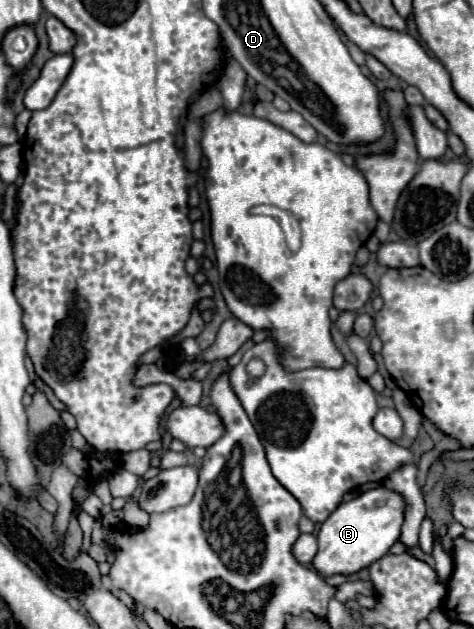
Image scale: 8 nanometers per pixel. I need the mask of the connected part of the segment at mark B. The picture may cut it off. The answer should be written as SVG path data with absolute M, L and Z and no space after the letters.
M388 486L366 490L354 500L340 504L318 532L318 554L312 560L314 568L322 576L348 576L386 556L390 546L396 544L400 536L400 526L404 522L404 506L404 498Z

